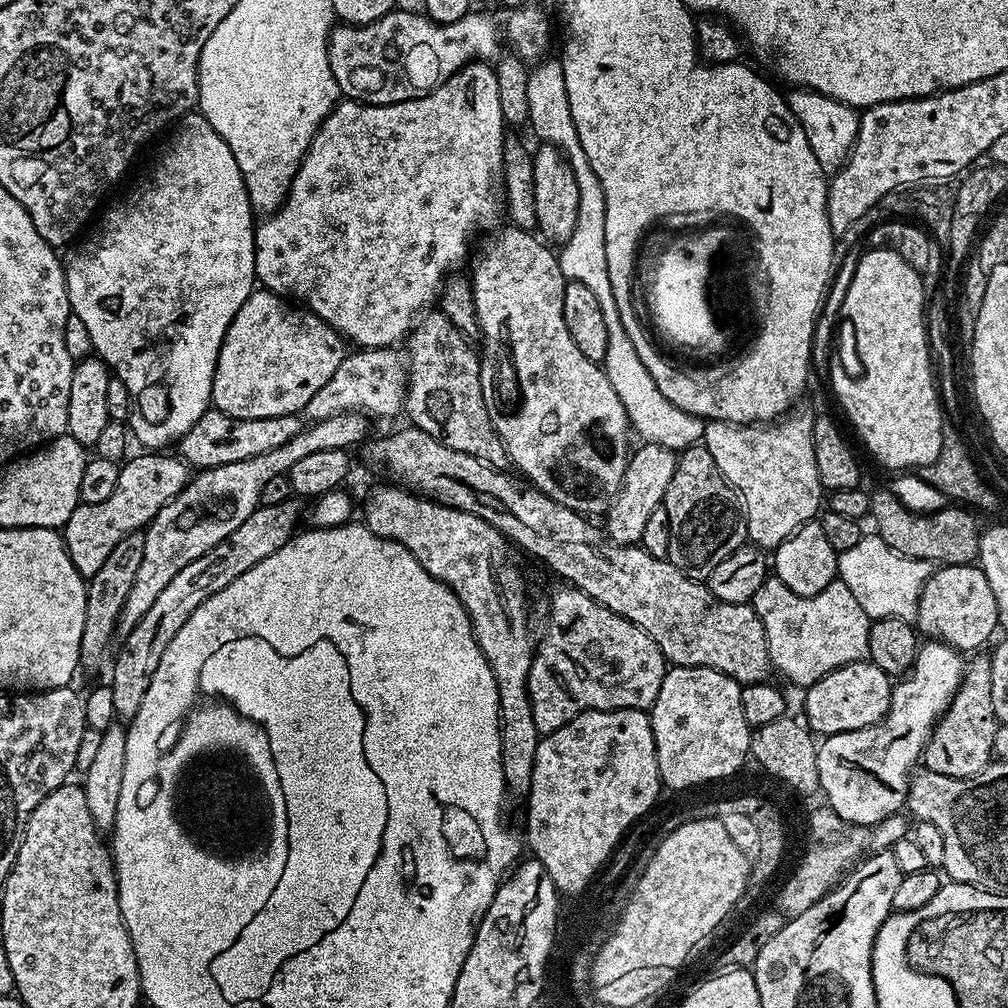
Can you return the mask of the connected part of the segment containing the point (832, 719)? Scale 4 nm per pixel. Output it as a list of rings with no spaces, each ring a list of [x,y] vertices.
[[[859,660],[853,664],[842,666],[830,674],[826,674],[818,682],[807,685],[804,696],[804,716],[809,729],[821,737],[833,736],[839,732],[849,732],[865,728],[883,720],[888,712],[888,703],[892,701],[893,681],[878,666],[874,666],[868,660]]]

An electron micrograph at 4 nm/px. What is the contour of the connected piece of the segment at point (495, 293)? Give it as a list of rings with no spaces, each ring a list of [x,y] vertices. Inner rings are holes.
[[[515,226],[507,227],[493,231],[489,235],[493,236],[481,246],[476,261],[474,261],[475,256],[471,261],[473,264],[470,279],[474,290],[474,306],[478,310],[479,335],[484,336],[484,352],[482,348],[482,355],[480,356],[482,398],[486,402],[486,410],[490,414],[492,424],[502,438],[504,449],[508,451],[509,461],[514,465],[514,468],[516,464],[517,470],[515,469],[515,471],[531,487],[538,489],[539,492],[545,492],[554,502],[558,502],[575,512],[596,518],[608,511],[613,498],[619,494],[620,488],[624,485],[624,475],[628,469],[630,455],[630,447],[628,448],[630,425],[626,406],[622,406],[622,398],[618,398],[618,394],[614,394],[614,386],[610,386],[610,378],[606,378],[603,367],[597,361],[586,358],[586,354],[582,354],[582,350],[578,350],[578,346],[574,346],[574,338],[570,338],[570,330],[566,330],[566,318],[562,318],[562,294],[566,281],[560,269],[557,253],[539,235],[533,234],[529,229]],[[500,379],[504,379],[500,384],[500,396],[505,400],[505,404],[499,404],[496,401],[496,383]]]

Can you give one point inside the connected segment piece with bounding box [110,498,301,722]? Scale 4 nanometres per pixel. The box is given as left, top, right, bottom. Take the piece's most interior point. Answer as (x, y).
(269, 528)

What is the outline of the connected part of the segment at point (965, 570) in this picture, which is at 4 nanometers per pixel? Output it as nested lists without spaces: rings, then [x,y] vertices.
[[[975,563],[937,567],[922,590],[914,621],[915,627],[921,633],[924,631],[929,641],[949,644],[961,654],[983,649],[980,647],[998,632],[999,623],[990,582],[986,582],[986,574]]]

